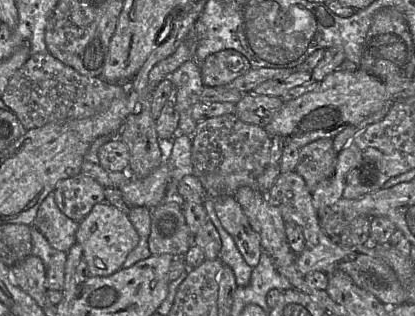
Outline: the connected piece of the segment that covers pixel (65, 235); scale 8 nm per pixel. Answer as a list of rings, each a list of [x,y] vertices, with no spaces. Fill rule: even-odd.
[[[53,192],[49,193],[39,206],[32,226],[57,251],[67,253],[76,243],[75,236],[79,222],[70,219],[60,211],[55,203]]]

